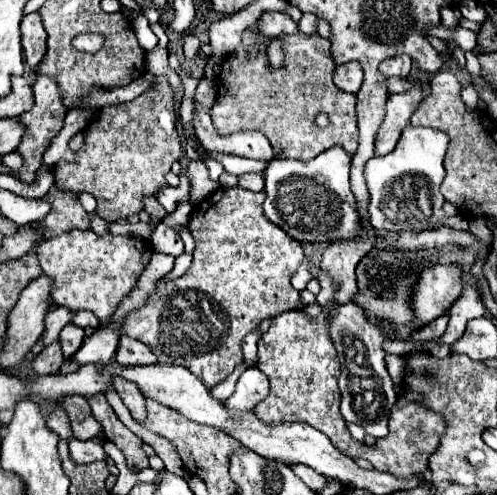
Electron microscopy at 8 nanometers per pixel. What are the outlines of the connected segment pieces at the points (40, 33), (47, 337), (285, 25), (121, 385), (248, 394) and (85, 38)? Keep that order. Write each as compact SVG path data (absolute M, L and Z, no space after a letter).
M34 12L24 16L20 24L20 32L22 32L22 48L24 48L26 64L30 66L32 72L36 72L36 66L42 62L46 54L46 32L40 14Z
M54 306L50 310L50 314L46 314L46 330L44 330L40 342L34 344L31 350L32 355L38 355L44 349L44 346L48 346L50 342L58 340L58 334L70 322L70 316L72 316L72 312L62 308L62 306Z
M264 12L260 16L262 36L280 36L280 34L294 34L298 30L298 24L282 12Z
M112 378L112 380L122 402L128 406L132 418L136 422L142 422L146 418L146 408L144 408L144 396L140 394L140 390L136 390L136 384L128 382L126 378Z
M246 368L238 379L236 392L226 400L226 406L232 412L232 416L236 416L238 412L252 410L260 400L268 396L268 388L268 376L262 370Z
M80 34L74 38L72 42L78 50L84 50L84 52L96 52L102 48L104 44L104 38L100 34Z

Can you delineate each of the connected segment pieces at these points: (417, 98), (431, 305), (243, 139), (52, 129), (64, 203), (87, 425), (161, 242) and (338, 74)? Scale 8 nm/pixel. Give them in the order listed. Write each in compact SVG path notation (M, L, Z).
M416 84L412 90L408 90L404 94L388 96L386 118L376 136L376 148L374 148L376 156L388 154L396 146L402 128L410 122L410 116L414 114L414 110L418 108L418 104L422 100L424 100L424 92L422 92L420 84Z
M436 264L420 272L410 302L414 310L412 324L416 326L416 330L450 310L450 306L462 292L460 272L462 270L454 264L446 264L446 266Z
M192 100L194 102L194 128L196 134L202 142L202 146L208 152L224 152L224 154L236 154L236 156L246 156L254 160L264 160L270 162L274 158L274 150L268 142L268 138L260 132L238 132L230 136L218 136L212 118L210 118L210 108Z
M40 74L38 80L34 82L34 106L32 106L30 112L26 112L26 114L20 116L20 122L26 124L26 132L24 132L22 142L18 146L18 152L24 158L24 164L22 164L22 168L20 168L18 176L16 176L18 180L30 182L34 178L36 170L42 164L42 154L44 154L46 146L60 132L60 128L64 126L64 116L66 116L66 106L62 102L62 94L60 94L60 88L56 86L56 80Z
M52 186L44 200L52 204L52 212L42 222L38 222L38 228L44 234L42 240L64 234L72 228L88 228L88 214L76 200L74 192L62 192Z
M66 396L66 400L64 400L62 404L66 406L66 412L68 412L70 420L72 420L74 436L76 436L78 440L92 440L92 438L98 434L98 430L102 432L102 426L94 420L86 398Z
M164 222L158 224L150 242L152 242L154 252L166 252L166 254L172 254L172 256L180 256L184 252L184 244L182 244L180 234L174 228L166 226Z
M348 62L336 68L334 72L334 82L340 90L356 94L362 85L364 73L358 62Z

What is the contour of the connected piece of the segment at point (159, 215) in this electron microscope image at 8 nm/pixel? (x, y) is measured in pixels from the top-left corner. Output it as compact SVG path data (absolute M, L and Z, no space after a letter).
M146 198L146 200L144 200L144 210L146 210L152 218L156 218L156 220L162 220L162 218L168 216L168 212L164 210L164 206L162 206L156 198Z

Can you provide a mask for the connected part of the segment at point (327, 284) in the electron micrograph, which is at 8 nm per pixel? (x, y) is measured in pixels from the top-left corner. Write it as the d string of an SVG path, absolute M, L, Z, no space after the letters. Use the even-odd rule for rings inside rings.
M320 272L320 276L318 276L318 280L320 280L320 286L322 286L322 290L320 290L320 294L316 296L316 302L320 304L320 306L330 306L330 302L334 302L332 300L332 282L330 282L330 278L324 274L324 272Z

